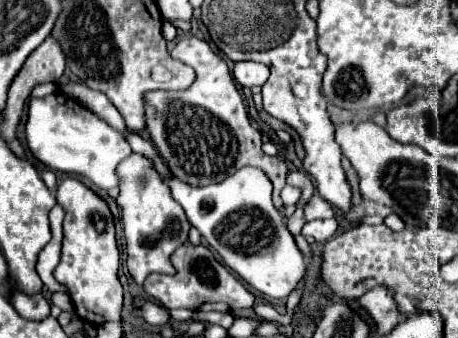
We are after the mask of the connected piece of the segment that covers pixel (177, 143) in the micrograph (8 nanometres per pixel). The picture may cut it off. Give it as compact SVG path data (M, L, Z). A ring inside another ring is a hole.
M192 35L181 37L171 56L191 65L197 79L185 91L151 91L147 99L147 129L169 171L189 185L209 185L223 181L245 165L259 167L273 183L273 205L281 209L283 201L279 191L285 187L287 165L283 159L263 153L261 133L251 127L241 93L223 57L219 57L207 41ZM191 107L205 109L207 113L197 113L197 123L191 123L193 117L187 115Z

